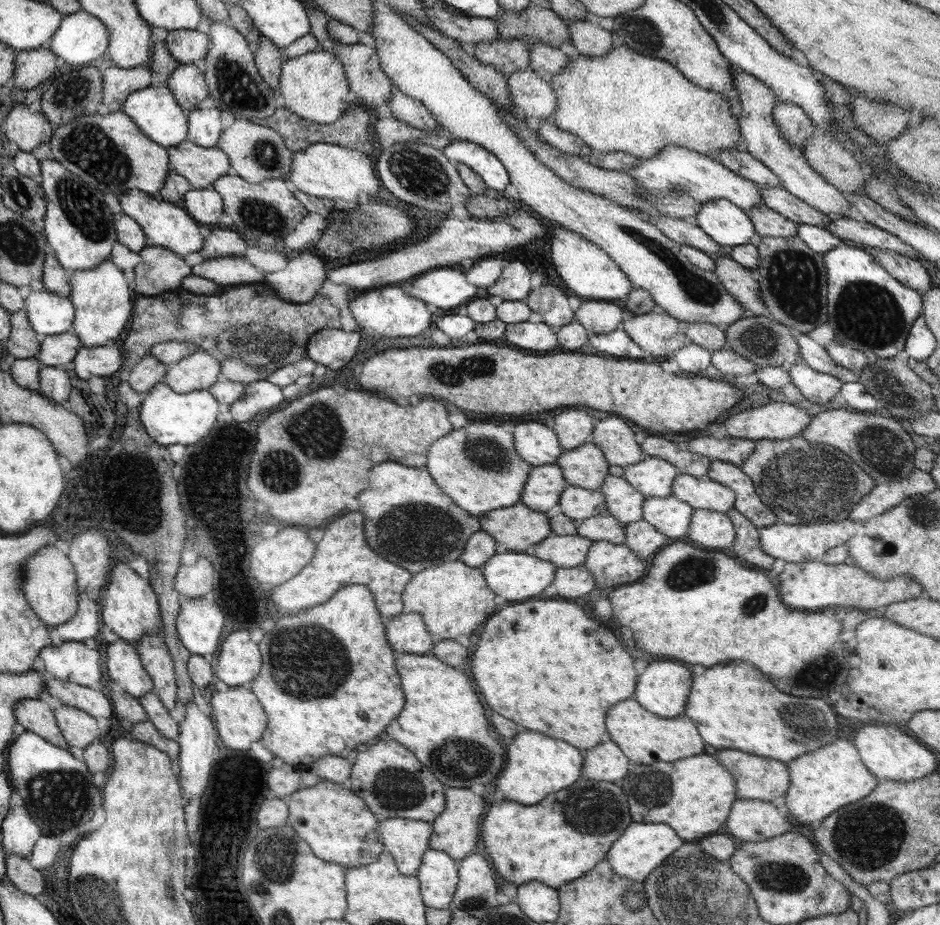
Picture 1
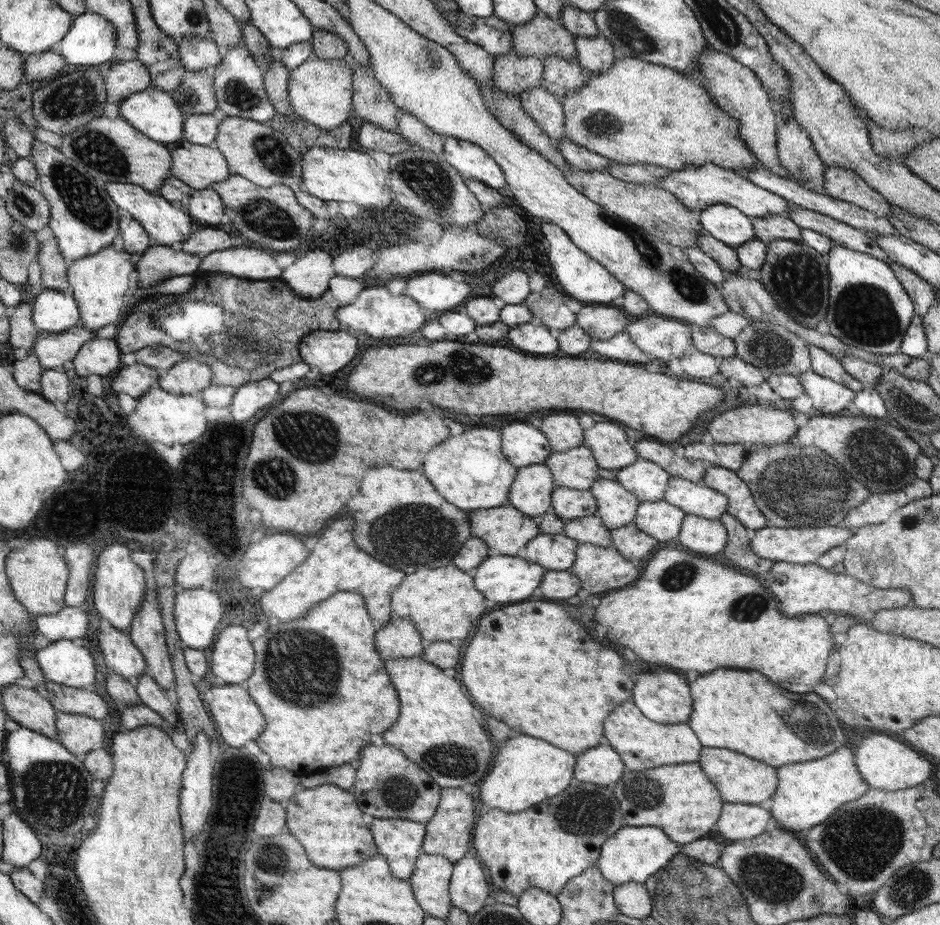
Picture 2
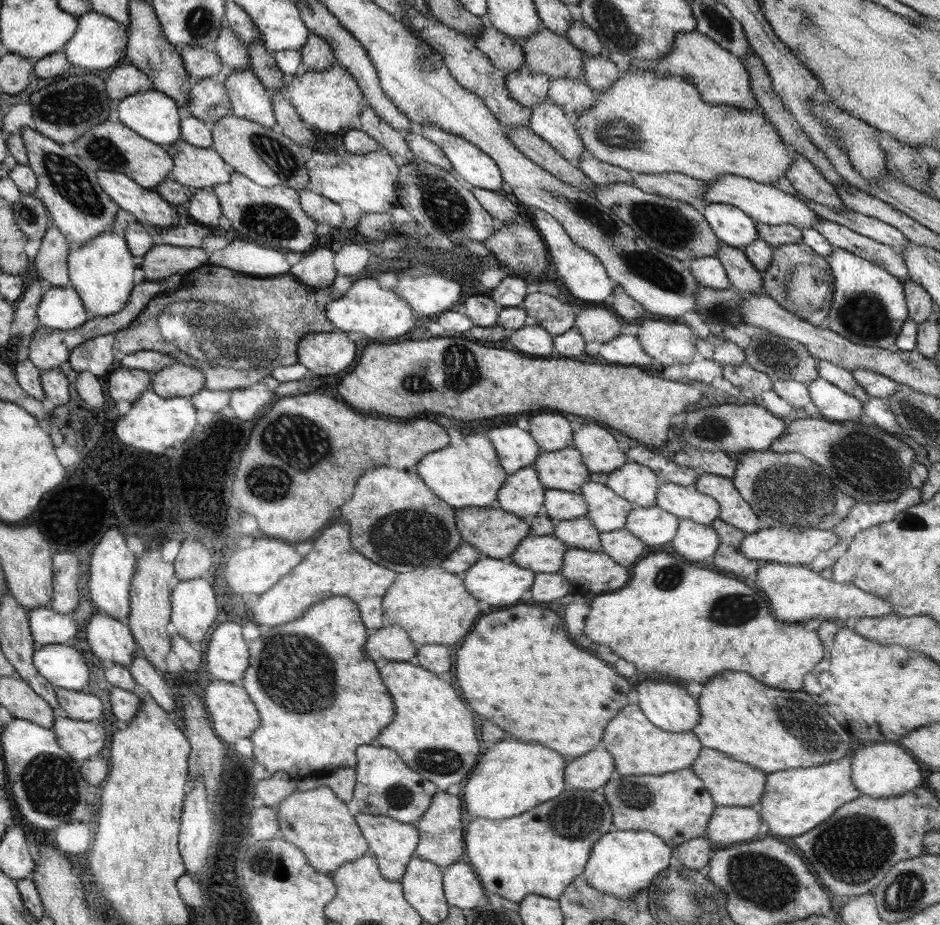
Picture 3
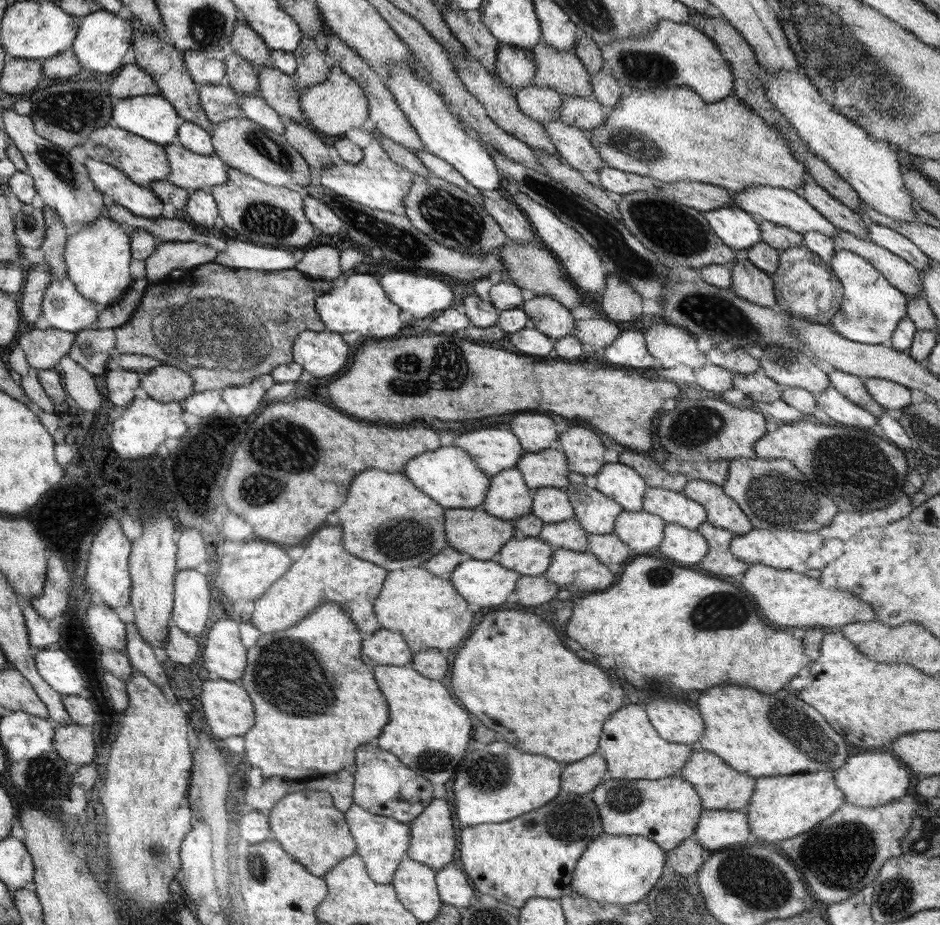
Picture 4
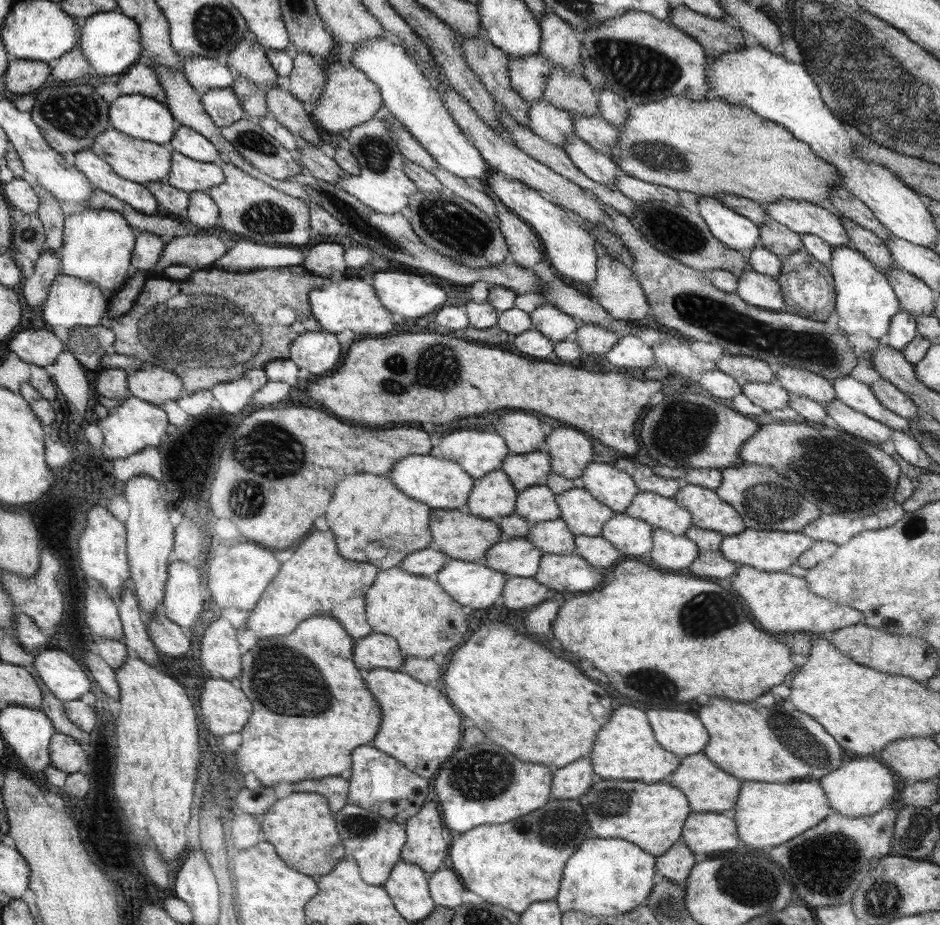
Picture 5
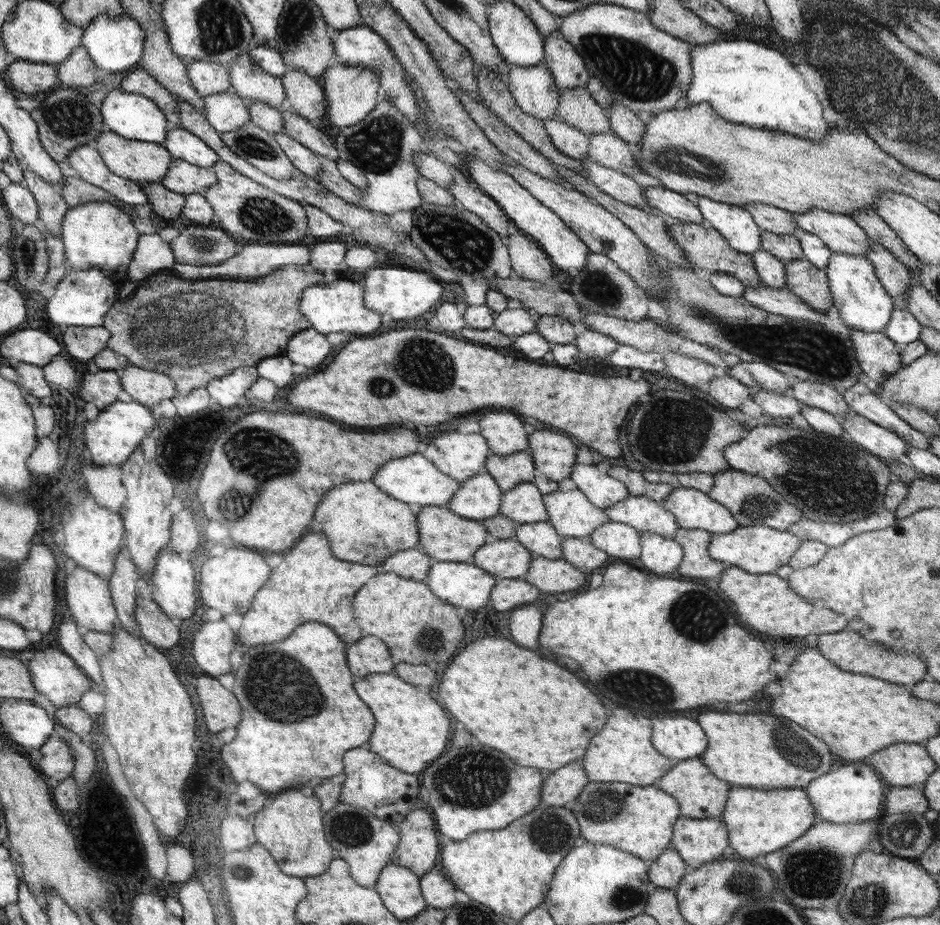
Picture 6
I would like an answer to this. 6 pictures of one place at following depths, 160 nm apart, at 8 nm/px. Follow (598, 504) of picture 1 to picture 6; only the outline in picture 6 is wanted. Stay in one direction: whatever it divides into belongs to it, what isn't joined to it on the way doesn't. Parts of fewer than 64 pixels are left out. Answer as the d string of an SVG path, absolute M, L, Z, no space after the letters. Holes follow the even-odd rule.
M521 482L508 492L504 492L500 514L519 524L549 520L544 495L533 482Z

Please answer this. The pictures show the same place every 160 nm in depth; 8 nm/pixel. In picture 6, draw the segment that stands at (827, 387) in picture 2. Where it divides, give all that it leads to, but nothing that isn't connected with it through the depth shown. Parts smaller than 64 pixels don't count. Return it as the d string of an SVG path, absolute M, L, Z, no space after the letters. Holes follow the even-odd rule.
M854 412L839 419L843 429L852 438L853 444L860 446L874 457L879 457L886 464L905 461L910 446L891 430L886 430Z

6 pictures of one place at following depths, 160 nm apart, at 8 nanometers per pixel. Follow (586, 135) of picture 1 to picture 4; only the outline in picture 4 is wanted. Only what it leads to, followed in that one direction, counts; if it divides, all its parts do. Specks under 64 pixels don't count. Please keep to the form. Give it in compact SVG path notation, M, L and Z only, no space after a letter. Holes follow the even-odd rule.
M688 86L626 89L617 106L607 110L604 125L595 128L589 138L609 164L598 172L600 186L609 193L658 192L659 183L681 180L712 183L732 193L742 192L751 186L772 186L799 192L810 177L802 161L794 156L785 134L732 95L707 103Z

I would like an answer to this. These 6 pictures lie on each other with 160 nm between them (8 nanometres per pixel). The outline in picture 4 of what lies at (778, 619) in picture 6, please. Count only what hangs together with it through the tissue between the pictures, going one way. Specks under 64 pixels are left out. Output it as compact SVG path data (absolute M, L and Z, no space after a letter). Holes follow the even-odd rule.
M762 564L750 565L742 578L742 588L756 598L756 604L774 628L792 630L802 627L828 630L856 621L875 620L873 608L857 599L851 592L826 588L821 585L819 579L792 570L778 570Z

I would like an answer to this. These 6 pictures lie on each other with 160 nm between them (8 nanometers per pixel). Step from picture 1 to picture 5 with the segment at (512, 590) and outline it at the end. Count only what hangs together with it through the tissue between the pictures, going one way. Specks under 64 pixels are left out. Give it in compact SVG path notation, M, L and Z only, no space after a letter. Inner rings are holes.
M450 559L437 574L436 581L462 606L489 608L505 590L508 576L482 563Z

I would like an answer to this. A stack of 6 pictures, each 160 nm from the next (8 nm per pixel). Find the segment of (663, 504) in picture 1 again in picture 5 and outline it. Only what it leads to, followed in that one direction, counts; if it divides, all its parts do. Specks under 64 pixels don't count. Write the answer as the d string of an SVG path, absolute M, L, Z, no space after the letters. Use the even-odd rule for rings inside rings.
M616 513L602 529L601 535L616 550L626 556L648 554L653 547L652 528L639 518L632 518L624 513Z

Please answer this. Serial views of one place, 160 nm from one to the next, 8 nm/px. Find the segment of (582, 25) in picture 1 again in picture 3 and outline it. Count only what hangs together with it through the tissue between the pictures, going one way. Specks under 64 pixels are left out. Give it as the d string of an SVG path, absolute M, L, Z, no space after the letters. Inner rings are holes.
M586 53L584 69L584 82L596 92L603 88L610 88L624 73L621 66L609 58L604 58L601 53Z

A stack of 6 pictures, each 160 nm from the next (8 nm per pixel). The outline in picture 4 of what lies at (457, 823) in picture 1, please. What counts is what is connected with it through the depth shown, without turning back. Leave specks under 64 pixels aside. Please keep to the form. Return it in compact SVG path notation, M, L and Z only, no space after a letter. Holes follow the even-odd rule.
M434 798L430 807L408 824L412 832L408 856L418 863L432 867L436 872L440 868L444 869L454 858L458 844L450 802Z

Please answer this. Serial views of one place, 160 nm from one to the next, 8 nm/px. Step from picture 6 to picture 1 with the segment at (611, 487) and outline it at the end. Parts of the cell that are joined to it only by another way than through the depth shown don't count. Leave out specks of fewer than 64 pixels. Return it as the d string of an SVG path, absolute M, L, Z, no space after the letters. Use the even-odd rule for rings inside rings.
M649 456L638 465L625 466L623 469L624 478L646 499L670 496L674 478L679 475L678 469L670 462Z

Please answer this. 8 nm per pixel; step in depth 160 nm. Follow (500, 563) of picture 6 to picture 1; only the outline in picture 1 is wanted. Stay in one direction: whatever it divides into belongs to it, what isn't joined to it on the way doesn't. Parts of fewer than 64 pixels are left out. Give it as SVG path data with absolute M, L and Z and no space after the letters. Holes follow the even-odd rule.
M550 535L535 547L534 556L554 563L557 568L574 568L582 565L592 540L582 538L580 535Z

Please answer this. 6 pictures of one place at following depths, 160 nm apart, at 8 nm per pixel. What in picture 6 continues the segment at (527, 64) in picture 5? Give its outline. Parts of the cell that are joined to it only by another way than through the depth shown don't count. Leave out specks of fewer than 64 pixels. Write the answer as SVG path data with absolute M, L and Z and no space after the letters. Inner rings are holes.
M545 65L512 66L508 69L506 83L526 114L544 122L558 113L562 92Z

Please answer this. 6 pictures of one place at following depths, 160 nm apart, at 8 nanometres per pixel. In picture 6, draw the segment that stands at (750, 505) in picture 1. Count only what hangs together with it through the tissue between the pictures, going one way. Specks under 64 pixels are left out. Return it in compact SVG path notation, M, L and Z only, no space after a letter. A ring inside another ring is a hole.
M692 488L672 490L661 505L676 517L680 529L726 534L740 526L725 506Z

